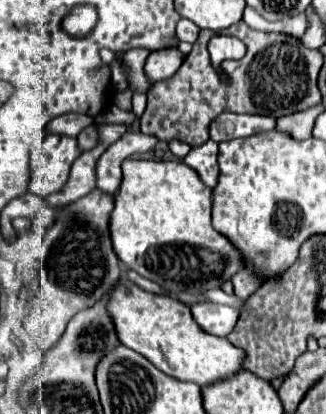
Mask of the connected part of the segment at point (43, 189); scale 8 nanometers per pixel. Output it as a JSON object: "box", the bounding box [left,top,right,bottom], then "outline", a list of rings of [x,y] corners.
{"box":[29,134,81,198],"outline":[[[47,134],[39,144],[31,148],[29,192],[41,198],[59,192],[65,186],[71,164],[79,154],[81,150],[75,138],[61,134]]]}

